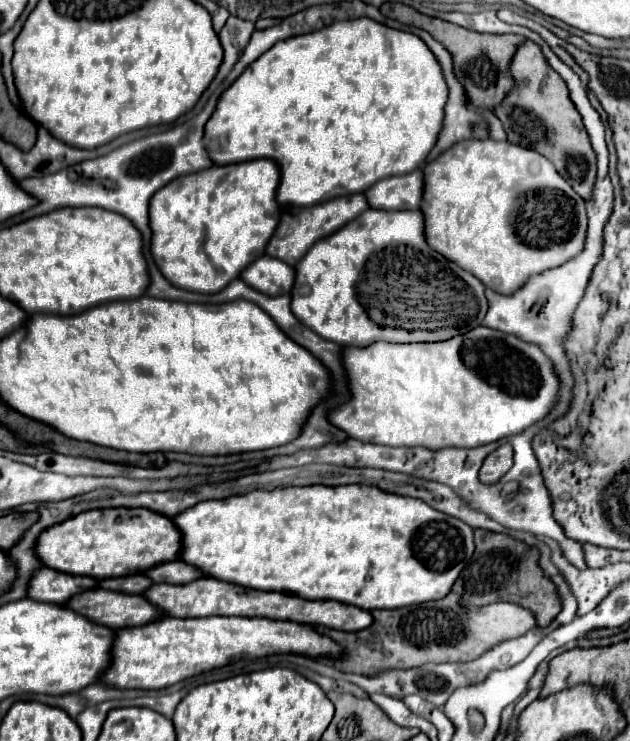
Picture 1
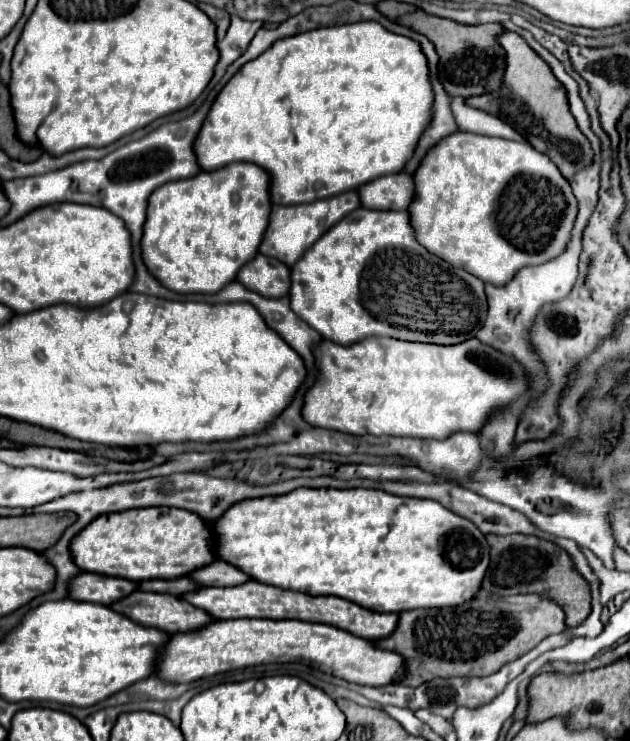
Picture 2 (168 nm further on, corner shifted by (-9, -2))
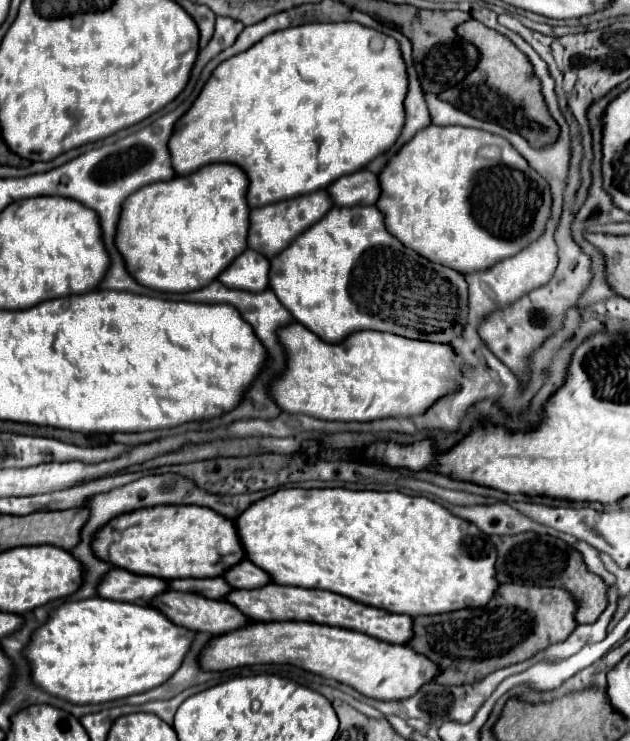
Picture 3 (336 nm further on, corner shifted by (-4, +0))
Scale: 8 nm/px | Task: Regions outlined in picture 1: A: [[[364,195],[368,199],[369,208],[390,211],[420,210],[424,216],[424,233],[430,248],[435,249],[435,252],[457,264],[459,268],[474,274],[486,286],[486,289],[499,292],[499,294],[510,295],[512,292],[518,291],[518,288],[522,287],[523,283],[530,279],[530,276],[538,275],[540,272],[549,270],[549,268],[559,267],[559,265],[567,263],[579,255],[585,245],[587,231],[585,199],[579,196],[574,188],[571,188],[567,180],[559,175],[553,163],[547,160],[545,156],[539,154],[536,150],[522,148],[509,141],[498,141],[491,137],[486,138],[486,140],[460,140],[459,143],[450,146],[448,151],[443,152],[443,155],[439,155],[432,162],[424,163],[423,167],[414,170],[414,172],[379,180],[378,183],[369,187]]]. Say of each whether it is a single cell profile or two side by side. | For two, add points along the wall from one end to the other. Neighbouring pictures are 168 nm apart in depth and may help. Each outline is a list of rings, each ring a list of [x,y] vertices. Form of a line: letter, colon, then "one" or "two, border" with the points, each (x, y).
A: two, border (421, 168), (424, 182), (419, 203), (420, 209)

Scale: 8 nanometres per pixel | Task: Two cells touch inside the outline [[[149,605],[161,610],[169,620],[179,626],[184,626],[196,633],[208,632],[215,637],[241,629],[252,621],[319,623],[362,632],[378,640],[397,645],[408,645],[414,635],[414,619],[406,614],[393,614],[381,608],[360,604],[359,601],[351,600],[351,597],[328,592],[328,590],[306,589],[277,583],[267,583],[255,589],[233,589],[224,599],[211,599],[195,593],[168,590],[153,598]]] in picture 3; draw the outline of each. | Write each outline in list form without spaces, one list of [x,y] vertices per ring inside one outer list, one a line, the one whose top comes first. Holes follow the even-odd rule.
[[[267,583],[267,585],[255,589],[233,589],[224,599],[242,610],[252,621],[319,623],[362,632],[373,638],[378,638],[378,640],[397,645],[408,645],[414,635],[413,617],[406,616],[406,614],[393,614],[381,608],[360,604],[359,601],[351,600],[351,597],[323,589],[306,589],[298,586]]]
[[[168,590],[165,591],[164,594],[160,594],[160,596],[153,598],[149,605],[161,610],[169,620],[172,620],[173,623],[179,626],[184,626],[196,633],[208,632],[215,637],[228,634],[232,630],[241,629],[243,626],[252,623],[252,619],[249,619],[242,610],[234,607],[234,605],[227,602],[227,600],[205,598],[205,596],[195,593]]]

